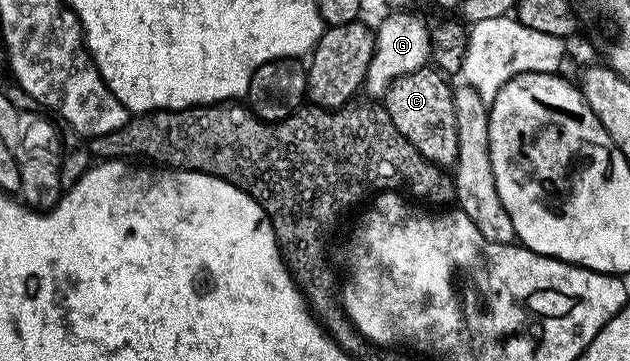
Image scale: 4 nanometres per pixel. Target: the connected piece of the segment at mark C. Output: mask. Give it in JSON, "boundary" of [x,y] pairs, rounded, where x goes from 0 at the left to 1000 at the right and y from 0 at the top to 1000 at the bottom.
{"boundary":[[[694,191],[654,194],[629,219],[610,263],[610,291],[629,366],[641,377],[679,446],[703,465],[719,463],[727,429],[721,249]]]}

